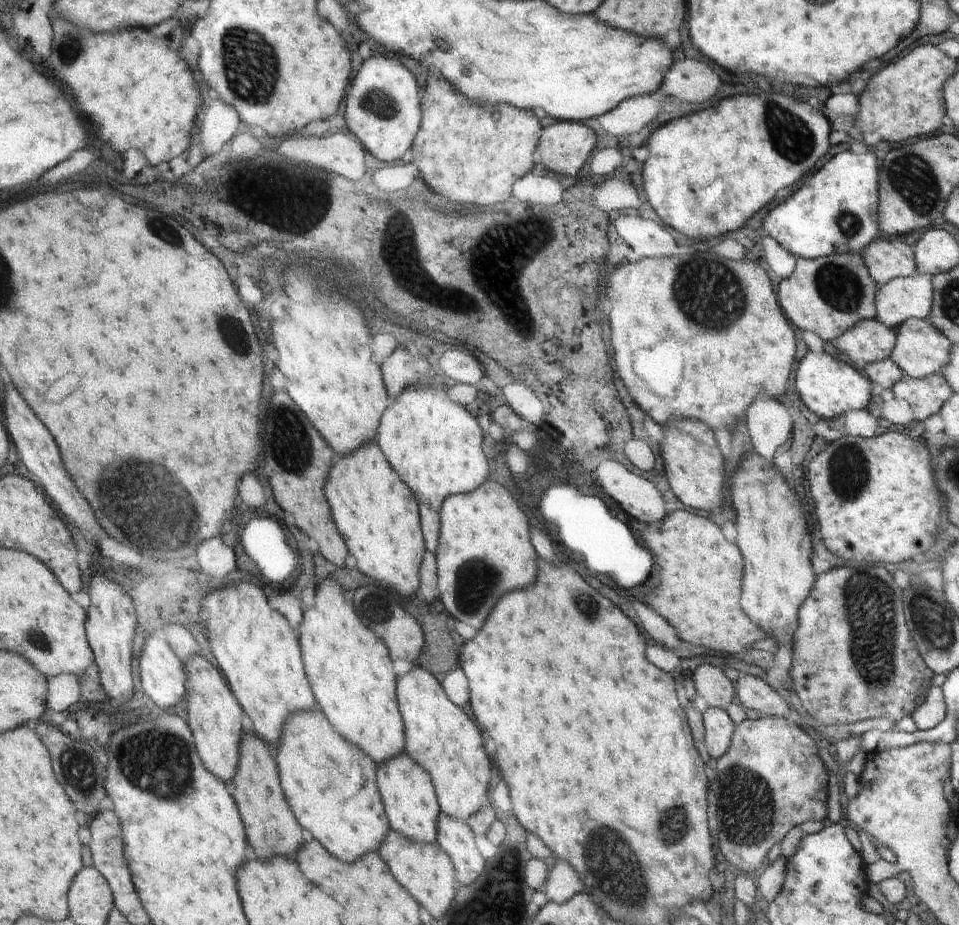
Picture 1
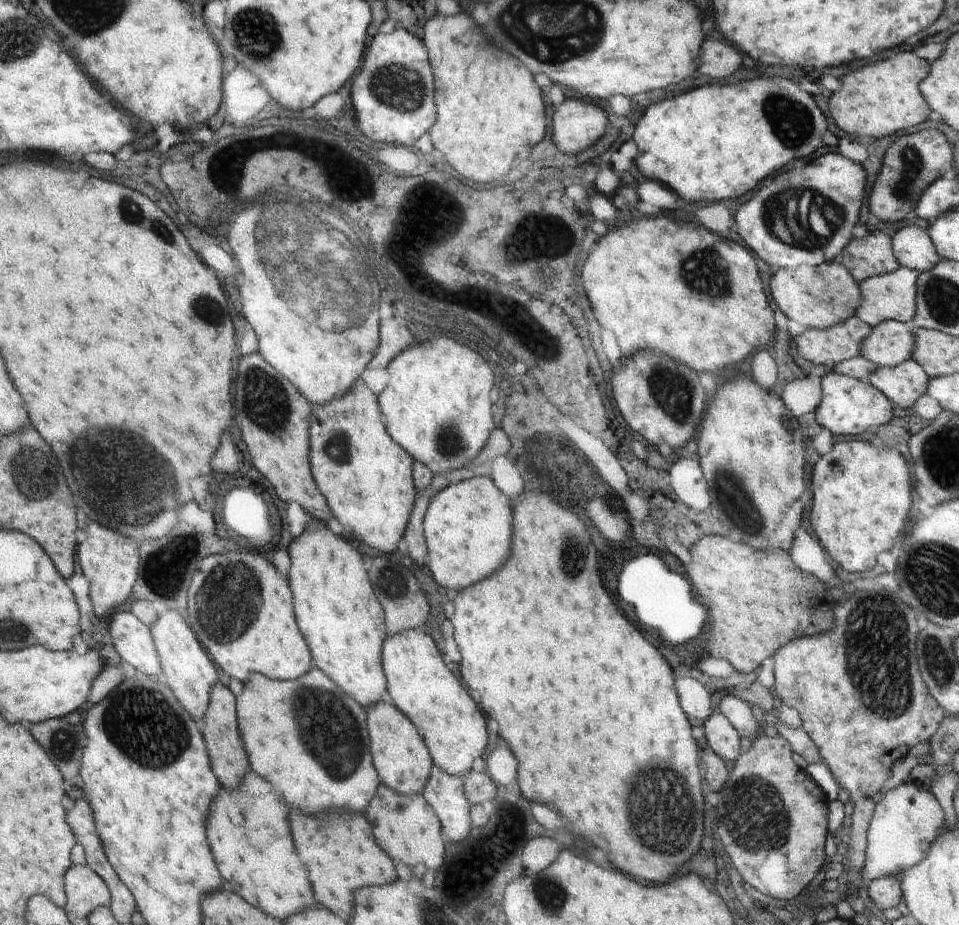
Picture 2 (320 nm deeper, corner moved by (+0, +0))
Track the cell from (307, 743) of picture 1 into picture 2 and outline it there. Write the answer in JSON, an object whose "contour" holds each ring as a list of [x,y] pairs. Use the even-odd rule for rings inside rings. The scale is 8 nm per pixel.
{"contour":[[[314,668],[306,678],[289,680],[254,673],[236,699],[239,728],[253,772],[274,784],[274,790],[278,790],[290,806],[296,806],[304,814],[320,814],[320,817],[334,811],[366,810],[377,794],[381,779],[370,758],[366,714],[363,706],[350,695],[346,696],[325,671]]]}

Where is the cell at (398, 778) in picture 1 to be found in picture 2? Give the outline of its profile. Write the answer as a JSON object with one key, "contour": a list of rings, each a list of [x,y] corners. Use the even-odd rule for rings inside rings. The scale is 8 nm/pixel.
{"contour":[[[387,698],[365,709],[366,714],[370,714],[368,719],[374,766],[382,779],[382,784],[403,795],[422,793],[434,764],[428,747],[414,723]]]}

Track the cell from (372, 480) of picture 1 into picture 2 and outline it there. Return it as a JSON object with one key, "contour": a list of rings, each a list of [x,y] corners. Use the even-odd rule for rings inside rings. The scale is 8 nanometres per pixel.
{"contour":[[[360,378],[352,392],[326,405],[314,408],[314,404],[311,404],[311,408],[314,409],[313,478],[318,482],[318,486],[322,486],[322,494],[330,498],[330,506],[334,506],[336,520],[342,522],[350,536],[370,544],[380,552],[398,550],[398,540],[406,530],[418,490],[412,474],[412,458],[388,434],[377,394]]]}

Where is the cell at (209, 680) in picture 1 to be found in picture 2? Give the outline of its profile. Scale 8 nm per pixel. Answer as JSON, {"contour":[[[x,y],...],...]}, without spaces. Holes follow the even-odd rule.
{"contour":[[[170,608],[162,610],[159,619],[154,624],[154,638],[158,642],[158,650],[162,650],[162,662],[166,666],[168,683],[177,694],[180,702],[188,708],[190,714],[201,723],[205,720],[209,708],[210,692],[218,678],[216,666],[206,656],[205,646],[198,638],[197,631],[190,628],[189,621],[182,616],[181,611]]]}

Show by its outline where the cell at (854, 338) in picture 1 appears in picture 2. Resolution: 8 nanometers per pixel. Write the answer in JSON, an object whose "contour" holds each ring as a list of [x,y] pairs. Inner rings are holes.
{"contour":[[[854,315],[828,328],[807,327],[795,337],[795,344],[802,358],[833,366],[862,354],[862,344],[872,332],[873,327]]]}

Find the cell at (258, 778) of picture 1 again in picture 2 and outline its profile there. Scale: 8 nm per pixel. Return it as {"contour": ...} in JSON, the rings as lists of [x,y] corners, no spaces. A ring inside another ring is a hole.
{"contour":[[[222,684],[212,688],[210,702],[205,720],[202,722],[209,751],[209,758],[217,777],[226,789],[240,788],[246,773],[250,772],[248,752],[242,740],[237,718],[237,699],[230,689]]]}

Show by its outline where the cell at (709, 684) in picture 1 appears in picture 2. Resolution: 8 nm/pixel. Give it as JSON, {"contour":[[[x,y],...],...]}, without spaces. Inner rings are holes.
{"contour":[[[728,694],[720,702],[719,709],[741,737],[754,740],[761,734],[760,726],[752,715],[751,706],[741,698]]]}

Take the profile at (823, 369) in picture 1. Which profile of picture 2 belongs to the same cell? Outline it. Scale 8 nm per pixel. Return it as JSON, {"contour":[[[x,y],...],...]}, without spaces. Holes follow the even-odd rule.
{"contour":[[[832,371],[821,378],[822,398],[815,408],[815,422],[822,429],[828,429],[832,434],[840,436],[854,436],[865,430],[888,424],[892,418],[892,401],[880,390],[874,388],[873,383],[861,381],[848,375],[841,375]]]}

